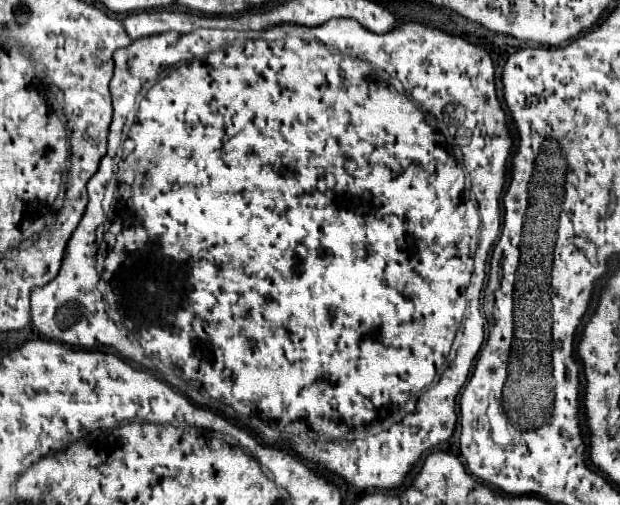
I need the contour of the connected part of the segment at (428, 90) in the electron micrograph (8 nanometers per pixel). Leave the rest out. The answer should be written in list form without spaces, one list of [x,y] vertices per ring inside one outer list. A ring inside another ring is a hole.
[[[331,19],[331,21],[327,21],[327,23],[323,23],[323,25],[317,25],[317,27],[299,27],[299,25],[295,25],[295,27],[289,27],[289,25],[275,25],[275,27],[271,27],[271,29],[267,29],[267,31],[251,31],[251,33],[247,33],[247,35],[241,35],[241,37],[239,37],[239,39],[232,39],[232,38],[230,38],[230,39],[231,39],[231,40],[229,40],[229,39],[228,39],[228,38],[227,38],[227,31],[228,31],[228,29],[226,29],[226,30],[221,30],[221,29],[196,29],[196,30],[195,30],[195,31],[193,31],[193,33],[187,33],[187,35],[181,35],[181,33],[177,33],[177,31],[167,31],[167,33],[159,33],[159,35],[149,35],[149,37],[143,37],[143,39],[137,39],[137,41],[133,41],[133,43],[131,43],[131,45],[129,45],[129,47],[125,47],[125,49],[117,49],[117,51],[115,51],[115,55],[113,55],[113,59],[115,59],[115,75],[113,75],[113,79],[111,79],[111,97],[113,97],[113,123],[111,123],[111,131],[109,131],[109,145],[107,145],[107,155],[105,155],[105,157],[103,157],[103,161],[101,161],[101,165],[99,165],[99,171],[97,171],[97,173],[95,173],[95,175],[93,175],[93,177],[91,177],[91,179],[89,179],[89,183],[87,183],[87,193],[89,193],[89,203],[87,203],[87,211],[85,211],[85,215],[83,215],[83,219],[81,219],[81,223],[79,223],[79,227],[77,227],[77,229],[75,229],[75,233],[73,233],[73,235],[71,235],[71,239],[69,239],[69,245],[67,245],[67,255],[65,255],[65,259],[63,259],[63,265],[61,265],[61,269],[59,269],[59,275],[57,275],[57,277],[55,277],[55,279],[53,279],[53,281],[51,281],[51,283],[47,283],[47,285],[45,285],[45,287],[39,287],[39,289],[35,289],[35,291],[33,291],[33,295],[31,295],[31,319],[33,319],[33,325],[35,325],[35,327],[37,327],[37,329],[39,329],[39,331],[41,331],[41,335],[45,335],[45,337],[47,337],[47,339],[55,339],[55,341],[61,341],[61,343],[67,343],[67,345],[73,345],[73,347],[79,347],[79,345],[81,345],[81,347],[83,347],[83,349],[95,349],[95,345],[103,345],[103,347],[111,347],[111,349],[113,349],[113,351],[117,351],[117,353],[119,353],[119,355],[121,355],[121,357],[125,357],[125,359],[129,359],[129,361],[135,361],[135,363],[139,363],[139,365],[143,365],[143,363],[147,363],[147,359],[143,359],[143,355],[131,355],[131,341],[133,341],[133,343],[135,343],[135,341],[137,341],[137,343],[139,343],[139,347],[141,347],[141,349],[143,349],[143,353],[145,353],[145,357],[151,357],[151,359],[153,359],[153,361],[159,361],[159,363],[161,363],[161,365],[163,365],[163,367],[165,367],[165,369],[167,369],[167,383],[169,383],[169,385],[171,385],[171,387],[175,387],[175,389],[177,389],[177,391],[179,391],[179,393],[183,393],[183,395],[185,395],[185,397],[189,397],[189,399],[191,399],[191,401],[193,401],[193,403],[195,403],[195,404],[197,404],[197,405],[199,405],[199,406],[203,406],[203,407],[209,407],[209,409],[213,409],[213,411],[217,411],[217,413],[221,413],[221,415],[225,415],[225,419],[231,419],[231,421],[235,421],[235,423],[239,423],[239,425],[241,425],[241,427],[247,427],[247,429],[251,429],[251,431],[253,431],[253,433],[255,433],[255,435],[257,435],[257,437],[259,437],[259,439],[261,439],[261,441],[263,441],[263,439],[267,439],[267,441],[271,441],[271,443],[273,443],[273,445],[283,445],[283,443],[289,443],[289,445],[291,445],[291,447],[293,447],[293,451],[295,451],[295,453],[297,453],[297,455],[301,455],[301,457],[303,457],[303,459],[307,459],[307,461],[313,461],[313,463],[315,463],[315,465],[317,465],[317,467],[319,467],[319,469],[323,469],[323,471],[329,471],[329,473],[333,473],[333,475],[339,475],[339,477],[341,477],[341,479],[343,479],[343,481],[347,481],[347,483],[349,483],[349,485],[355,485],[355,487],[357,487],[357,489],[369,489],[369,487],[373,487],[373,489],[397,489],[397,487],[401,487],[401,485],[403,485],[403,481],[405,481],[405,477],[407,477],[407,475],[409,475],[409,473],[411,473],[411,469],[413,469],[413,467],[415,467],[415,465],[417,465],[417,461],[419,461],[419,459],[421,459],[421,455],[423,455],[423,453],[425,453],[425,451],[427,451],[427,449],[429,449],[429,447],[433,447],[433,445],[437,445],[437,443],[443,443],[443,441],[447,441],[447,439],[449,439],[449,437],[451,437],[451,435],[453,435],[453,431],[455,431],[455,423],[457,423],[457,413],[455,413],[455,397],[457,397],[457,393],[459,393],[459,391],[461,391],[461,387],[463,387],[463,385],[465,385],[465,381],[467,381],[467,375],[469,375],[469,371],[471,371],[471,365],[473,365],[473,361],[475,361],[475,357],[477,357],[477,353],[479,353],[479,349],[481,349],[481,345],[483,345],[483,339],[485,339],[485,333],[483,333],[483,317],[481,317],[481,311],[479,311],[479,297],[481,297],[481,289],[483,289],[483,282],[484,282],[484,278],[485,278],[485,267],[486,267],[486,264],[485,264],[485,263],[486,263],[486,261],[487,261],[487,257],[488,257],[488,254],[489,254],[489,251],[490,251],[490,250],[491,250],[491,249],[492,249],[492,247],[493,247],[493,245],[494,245],[494,243],[495,243],[495,239],[497,239],[497,237],[499,237],[499,229],[501,229],[501,191],[503,191],[503,185],[505,185],[505,165],[507,165],[507,159],[509,159],[509,157],[511,157],[511,145],[513,145],[513,141],[511,141],[511,133],[509,133],[509,125],[507,125],[507,117],[505,117],[505,113],[503,113],[503,109],[501,109],[501,105],[499,105],[499,101],[497,101],[497,95],[495,95],[495,69],[493,69],[493,63],[491,63],[491,57],[489,57],[489,55],[487,55],[487,51],[485,51],[485,49],[481,49],[481,47],[477,47],[477,45],[471,45],[471,43],[469,43],[469,41],[465,41],[465,39],[463,39],[463,37],[453,37],[453,35],[447,35],[447,33],[443,33],[443,31],[437,31],[437,29],[433,29],[433,27],[425,27],[425,25],[419,25],[419,23],[401,23],[401,25],[397,25],[397,27],[395,27],[395,29],[391,29],[391,31],[389,31],[389,33],[385,33],[385,35],[377,35],[377,33],[371,33],[371,31],[367,31],[367,29],[365,29],[365,27],[363,27],[363,25],[359,25],[359,23],[357,23],[357,21],[351,21],[351,19]],[[147,81],[153,81],[153,83],[155,83],[155,81],[157,81],[157,83],[155,83],[155,85],[153,85],[153,87],[151,87],[151,89],[149,89],[149,91],[147,91],[147,95],[145,95],[145,97],[143,97],[143,99],[141,99],[141,101],[139,101],[139,103],[137,103],[137,95],[139,95],[139,91],[141,91],[141,87],[143,87],[143,83],[147,83]],[[451,96],[453,96],[453,105],[447,105],[447,97],[451,97]],[[445,107],[463,107],[463,109],[465,109],[465,113],[467,113],[467,115],[465,115],[465,119],[463,119],[463,127],[465,127],[465,129],[469,129],[469,133],[471,133],[471,139],[469,139],[469,143],[467,143],[467,145],[461,145],[461,151],[463,151],[463,157],[465,157],[465,169],[467,169],[467,171],[469,171],[469,175],[471,175],[471,183],[473,183],[473,193],[475,193],[475,201],[465,201],[465,199],[463,199],[463,195],[465,195],[465,177],[463,177],[463,169],[461,169],[461,165],[459,165],[459,163],[457,163],[457,159],[455,159],[455,155],[453,155],[453,153],[451,153],[451,149],[453,149],[453,147],[451,147],[451,145],[449,145],[449,131],[447,131],[447,149],[443,149],[443,117],[445,117]],[[111,177],[113,177],[113,195],[111,195],[111,203],[109,203],[109,207],[107,207],[107,209],[101,209],[101,201],[103,201],[103,193],[105,193],[105,187],[107,187],[107,183],[109,183],[109,181],[111,181]],[[97,227],[103,227],[103,229],[105,229],[105,231],[103,231],[103,237],[97,237],[97,243],[95,243],[95,231],[97,231]],[[97,247],[105,247],[105,259],[103,259],[103,263],[105,263],[105,269],[107,269],[107,275],[105,275],[105,277],[103,277],[103,279],[105,279],[105,281],[107,281],[107,289],[109,289],[109,295],[113,295],[113,299],[115,299],[115,303],[117,303],[117,306],[109,306],[109,305],[108,305],[108,308],[107,308],[107,309],[105,309],[105,307],[107,307],[107,305],[105,305],[105,301],[103,301],[103,298],[104,298],[104,295],[101,295],[101,294],[102,294],[102,293],[99,293],[99,291],[97,291],[97,281],[99,281],[99,279],[100,279],[100,276],[99,276],[99,273],[97,273],[97,269],[95,269],[95,253],[97,253]],[[425,389],[427,389],[427,391],[425,391],[425,393],[423,393],[423,395],[419,395],[419,399],[417,399],[417,400],[416,400],[416,405],[415,405],[415,411],[413,411],[413,413],[411,413],[411,415],[407,415],[407,417],[405,417],[405,419],[403,419],[403,423],[395,423],[395,425],[393,425],[393,427],[391,427],[391,429],[389,429],[389,431],[387,431],[387,432],[386,432],[386,431],[382,431],[382,432],[381,432],[381,433],[379,433],[379,434],[377,434],[377,435],[374,435],[374,436],[368,436],[368,437],[367,437],[367,438],[366,438],[366,439],[355,439],[355,443],[335,443],[335,441],[339,441],[339,439],[343,439],[343,437],[345,437],[345,435],[349,435],[349,433],[353,433],[353,431],[355,431],[355,433],[363,433],[363,431],[367,431],[367,429],[369,429],[369,427],[371,427],[371,425],[373,425],[373,423],[379,423],[379,421],[383,421],[383,419],[387,419],[387,417],[389,417],[389,415],[393,415],[393,413],[399,413],[399,411],[401,411],[401,409],[403,409],[403,407],[405,407],[405,403],[407,403],[407,401],[409,401],[409,399],[411,399],[411,397],[413,397],[413,395],[418,395],[418,394],[419,394],[419,393],[421,393],[421,392],[423,392],[423,391],[424,391],[424,390],[425,390]],[[291,439],[309,439],[309,441],[315,441],[315,439],[321,439],[321,441],[329,441],[329,443],[311,443],[311,445],[293,445],[293,443],[295,443],[295,441],[291,441]]]

